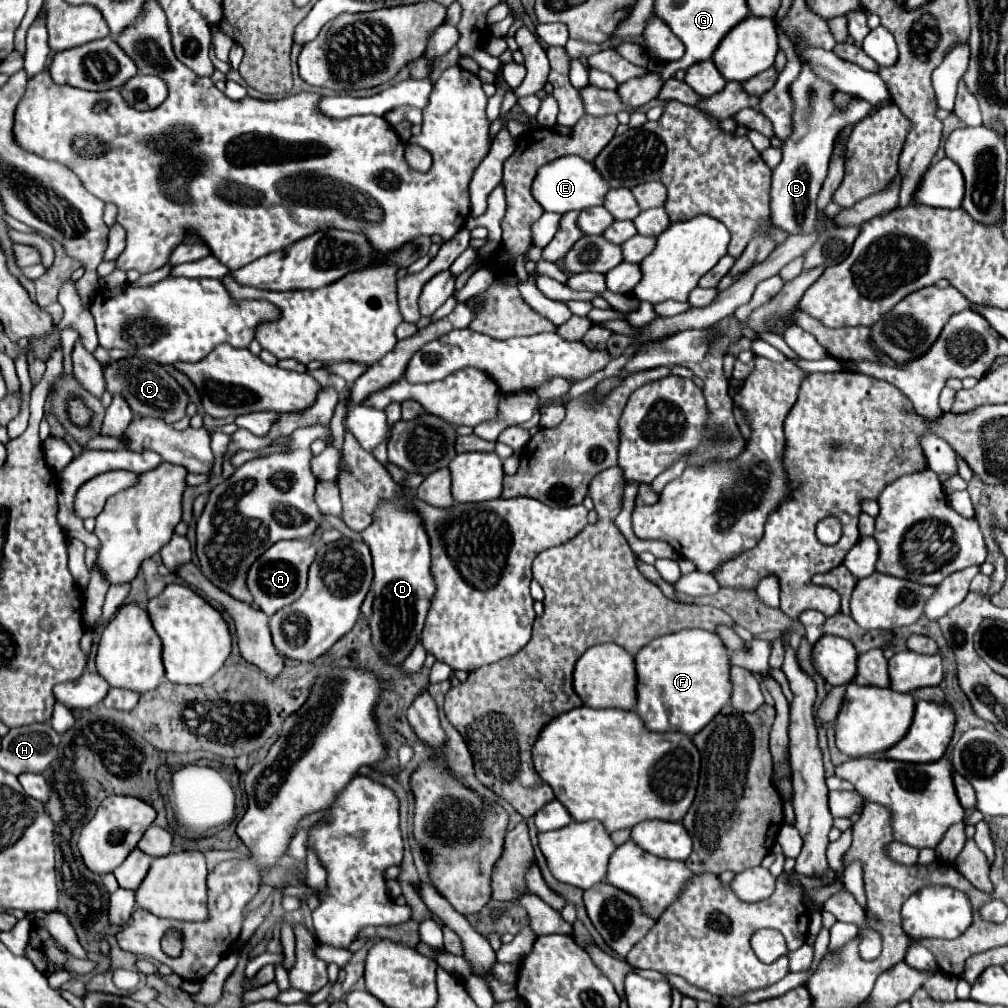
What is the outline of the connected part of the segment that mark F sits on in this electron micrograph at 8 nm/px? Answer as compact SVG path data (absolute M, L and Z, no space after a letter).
M681 630L661 636L635 656L637 702L635 712L651 732L683 732L695 736L731 698L729 656L717 634L705 630Z

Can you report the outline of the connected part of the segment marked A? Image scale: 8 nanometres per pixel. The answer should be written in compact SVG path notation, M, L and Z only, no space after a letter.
M283 540L263 552L247 572L247 588L253 596L253 604L259 606L267 616L273 616L283 606L295 602L307 584L307 570L315 558L315 546L309 540Z

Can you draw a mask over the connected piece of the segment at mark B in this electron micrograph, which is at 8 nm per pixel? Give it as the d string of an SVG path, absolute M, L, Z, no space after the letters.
M805 66L791 88L791 96L795 100L793 136L783 142L783 160L773 170L773 188L771 188L773 224L785 228L789 234L813 230L813 222L817 218L815 200L827 176L835 136L845 124L857 122L871 112L869 102L855 102L845 112L835 110L829 100L833 92L835 88L831 84L825 84L825 80L817 80L817 76L813 76L813 72L809 72L809 68Z

